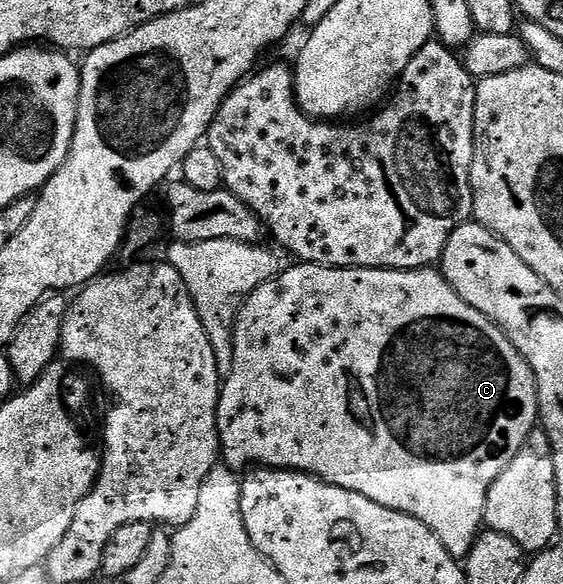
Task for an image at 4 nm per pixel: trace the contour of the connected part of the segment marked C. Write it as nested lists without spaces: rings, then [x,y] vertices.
[[[303,262],[295,263],[294,266],[294,268],[287,267],[277,278],[258,286],[255,292],[247,298],[243,307],[239,309],[238,319],[234,324],[233,368],[226,374],[226,379],[223,381],[220,390],[220,405],[216,411],[223,463],[233,470],[248,467],[248,469],[251,469],[253,466],[259,466],[286,472],[302,472],[305,476],[314,476],[318,480],[325,480],[327,484],[333,484],[342,490],[362,494],[366,498],[370,498],[370,502],[378,502],[378,506],[386,506],[390,510],[398,510],[402,514],[418,518],[418,522],[422,522],[422,526],[426,526],[430,530],[434,530],[434,534],[438,534],[438,542],[442,542],[442,546],[446,546],[446,550],[455,560],[467,561],[470,550],[476,545],[477,536],[485,527],[484,511],[486,510],[488,493],[492,491],[492,486],[498,477],[508,469],[510,462],[514,462],[518,450],[522,450],[522,446],[528,441],[528,435],[537,431],[538,428],[540,399],[538,398],[536,379],[531,366],[524,361],[520,351],[508,341],[506,333],[489,316],[482,314],[470,302],[463,300],[457,285],[453,281],[452,285],[442,273],[435,272],[437,270],[435,267],[410,268],[407,270],[398,268],[327,268],[321,264],[306,264]]]

